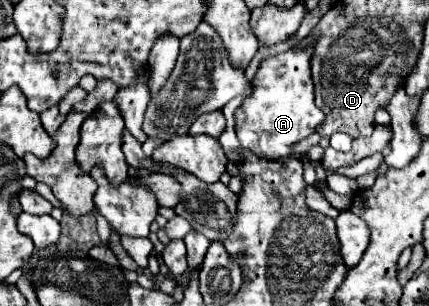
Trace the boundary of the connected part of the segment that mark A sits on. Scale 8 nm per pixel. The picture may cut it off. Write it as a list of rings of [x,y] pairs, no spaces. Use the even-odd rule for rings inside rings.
[[[311,49],[285,51],[261,61],[255,75],[253,95],[243,99],[241,107],[235,111],[235,131],[241,147],[263,159],[281,159],[291,155],[293,145],[317,129],[317,125],[323,121],[323,113],[313,101],[309,59]]]

